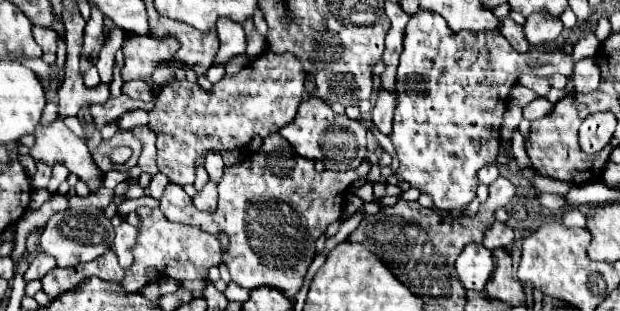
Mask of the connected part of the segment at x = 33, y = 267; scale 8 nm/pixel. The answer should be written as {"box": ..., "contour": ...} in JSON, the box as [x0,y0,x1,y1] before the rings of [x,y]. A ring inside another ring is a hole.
{"box":[24,253,56,281],"contour":[[[38,253],[32,261],[30,261],[30,265],[28,265],[28,269],[26,269],[26,273],[24,273],[24,281],[32,281],[32,279],[42,279],[50,269],[54,269],[56,267],[56,261],[52,259],[52,257],[48,257],[48,255],[44,255],[44,253]]]}

